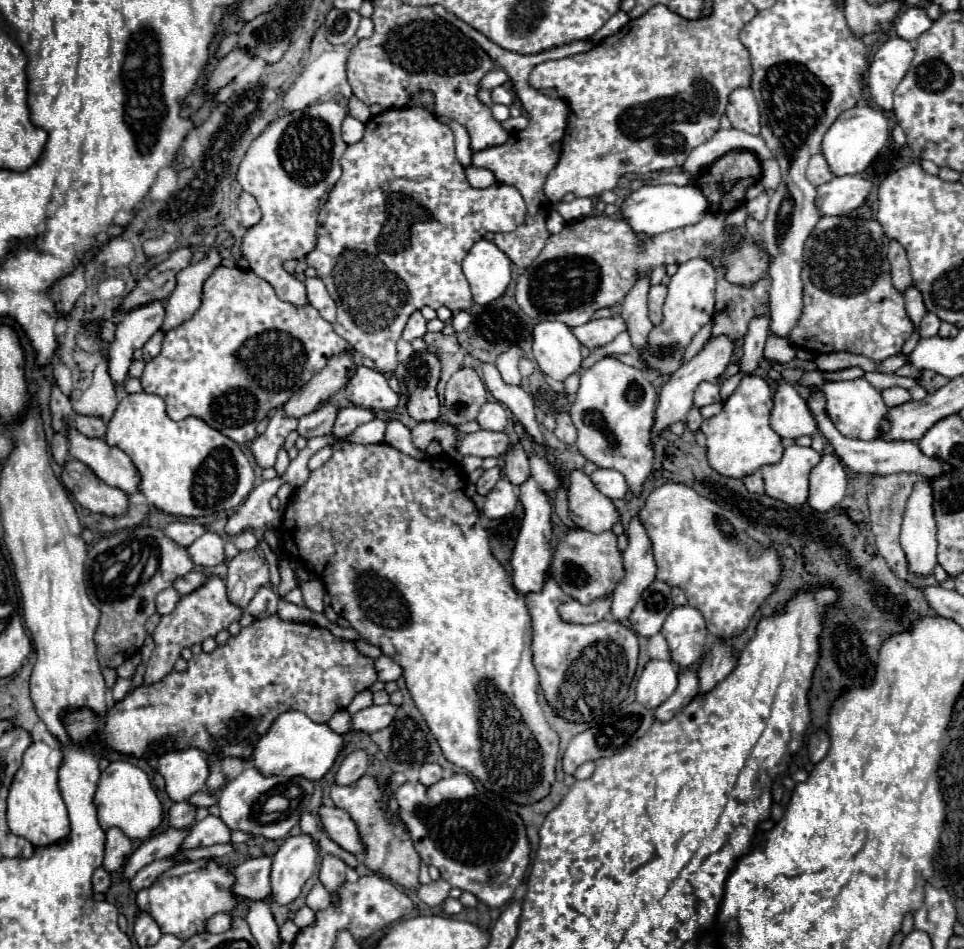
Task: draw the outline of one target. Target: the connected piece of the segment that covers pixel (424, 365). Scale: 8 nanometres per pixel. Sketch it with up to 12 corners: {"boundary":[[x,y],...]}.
{"boundary":[[418,351],[406,365],[402,387],[408,415],[440,417],[436,385],[442,361]]}

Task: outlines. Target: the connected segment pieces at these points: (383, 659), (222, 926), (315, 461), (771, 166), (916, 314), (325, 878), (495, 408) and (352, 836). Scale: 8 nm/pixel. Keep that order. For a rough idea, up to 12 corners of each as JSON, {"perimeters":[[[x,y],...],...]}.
{"perimeters":[[[386,655],[376,659],[378,679],[398,681],[402,667]],[[214,915],[206,923],[210,933],[232,929],[232,915]],[[322,447],[310,457],[308,469],[322,467],[332,457],[332,447]],[[774,159],[762,163],[762,185],[776,189],[780,167]],[[914,285],[904,291],[906,311],[914,327],[926,313],[924,299]],[[324,855],[318,877],[330,899],[338,901],[346,883],[346,863]],[[486,401],[476,417],[480,427],[504,431],[510,413],[500,401]],[[338,807],[318,809],[326,835],[350,853],[362,853],[358,829]]]}

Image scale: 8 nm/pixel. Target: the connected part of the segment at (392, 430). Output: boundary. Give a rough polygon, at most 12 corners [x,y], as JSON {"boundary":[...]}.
{"boundary":[[398,419],[388,421],[386,443],[418,459],[428,457],[414,451],[410,429]]}

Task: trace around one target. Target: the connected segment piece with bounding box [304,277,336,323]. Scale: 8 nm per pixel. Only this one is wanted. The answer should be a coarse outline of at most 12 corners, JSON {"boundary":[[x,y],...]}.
{"boundary":[[318,277],[306,279],[308,303],[334,323],[336,303]]}

